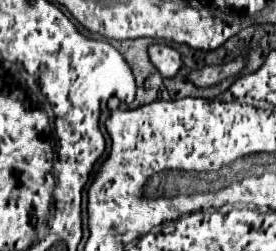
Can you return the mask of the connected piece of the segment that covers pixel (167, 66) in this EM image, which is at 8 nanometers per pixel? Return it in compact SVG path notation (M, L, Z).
M153 42L149 44L149 60L151 64L165 76L165 78L173 78L175 72L181 68L181 56L175 48Z

